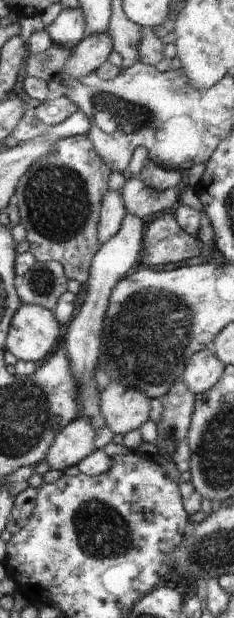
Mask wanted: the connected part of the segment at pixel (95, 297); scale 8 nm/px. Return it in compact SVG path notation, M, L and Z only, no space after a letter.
M125 212L118 232L104 242L102 246L98 246L92 260L90 260L90 268L88 270L88 280L84 285L86 294L76 316L68 324L65 333L63 334L64 348L70 362L70 372L74 376L76 382L76 402L78 402L77 418L86 418L88 424L96 430L105 426L104 420L100 411L98 410L98 388L94 382L94 366L97 366L97 356L100 346L100 335L102 330L102 319L104 318L104 311L106 304L108 304L108 297L112 288L118 280L128 273L132 266L139 264L139 258L142 250L142 236L144 236L144 229L146 227L146 220L128 214Z

